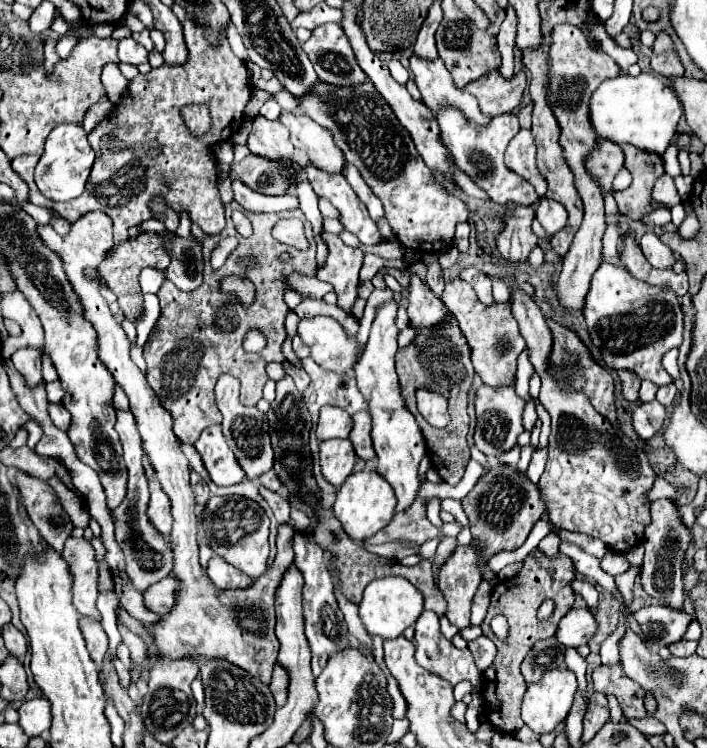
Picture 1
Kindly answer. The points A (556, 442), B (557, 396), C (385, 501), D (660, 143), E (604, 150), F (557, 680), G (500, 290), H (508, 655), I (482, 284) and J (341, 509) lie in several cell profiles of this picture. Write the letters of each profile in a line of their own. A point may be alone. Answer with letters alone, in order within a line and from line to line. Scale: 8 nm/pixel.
A B
C J
D
E
F
G
H
I

